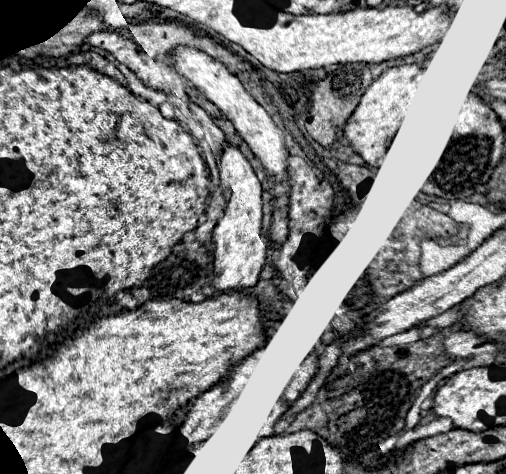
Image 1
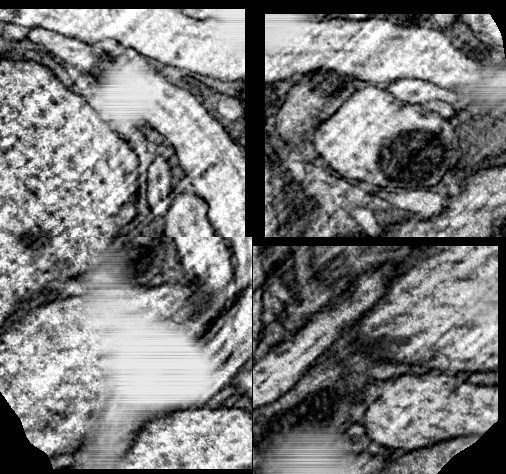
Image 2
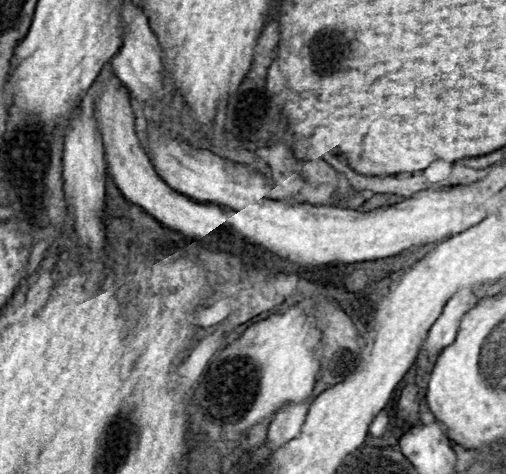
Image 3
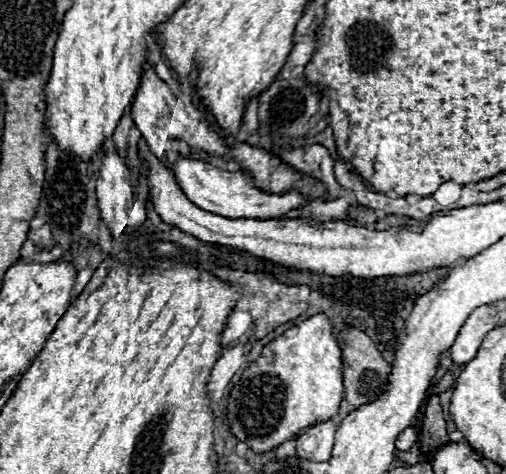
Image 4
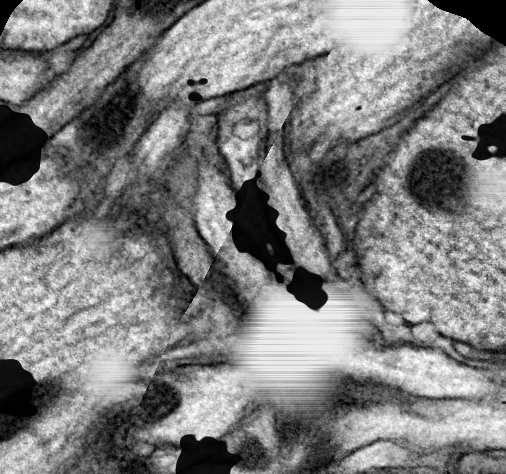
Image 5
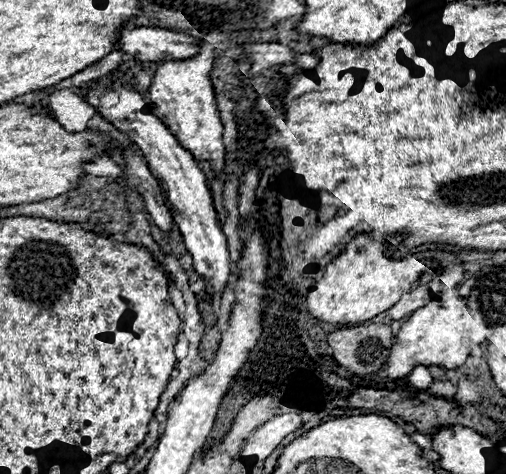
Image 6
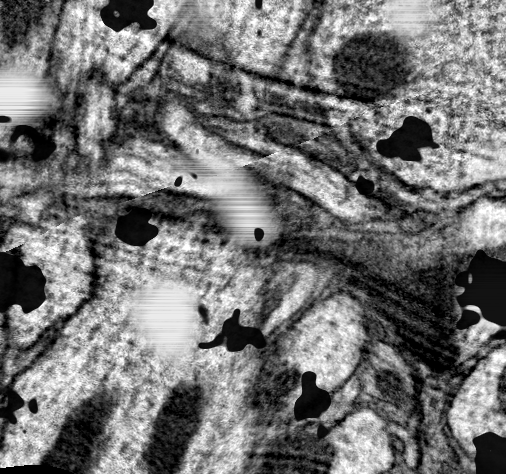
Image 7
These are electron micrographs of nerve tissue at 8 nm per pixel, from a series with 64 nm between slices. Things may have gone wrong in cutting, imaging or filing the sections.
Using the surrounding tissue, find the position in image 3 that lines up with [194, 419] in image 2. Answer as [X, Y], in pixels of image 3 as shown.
[83, 79]

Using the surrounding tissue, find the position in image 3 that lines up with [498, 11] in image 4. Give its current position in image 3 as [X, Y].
[473, 8]

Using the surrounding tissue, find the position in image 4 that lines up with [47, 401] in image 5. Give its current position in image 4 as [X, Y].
[172, 417]

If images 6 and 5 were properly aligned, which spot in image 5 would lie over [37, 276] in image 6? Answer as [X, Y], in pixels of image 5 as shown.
[450, 184]

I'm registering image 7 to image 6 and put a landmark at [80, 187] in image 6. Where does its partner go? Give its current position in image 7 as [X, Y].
[268, 89]

